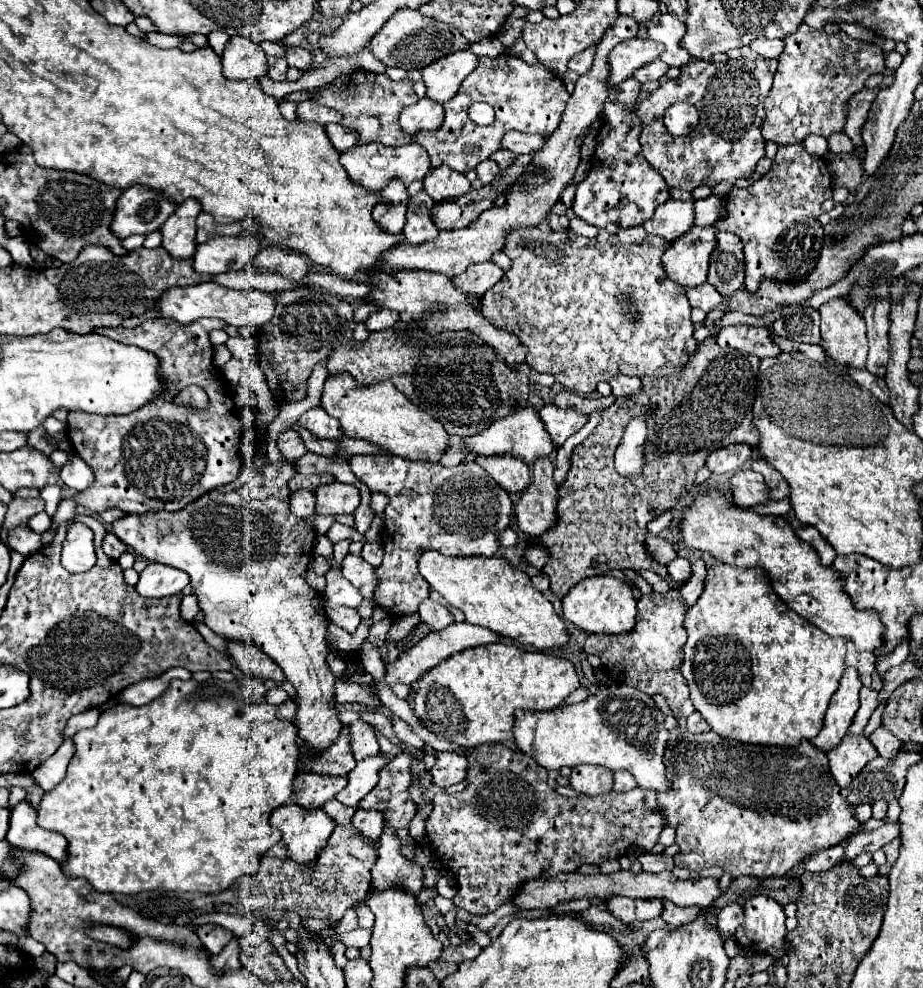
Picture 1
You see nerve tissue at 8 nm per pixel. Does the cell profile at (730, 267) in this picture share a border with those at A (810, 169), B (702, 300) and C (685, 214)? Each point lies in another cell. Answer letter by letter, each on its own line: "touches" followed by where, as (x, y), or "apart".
A: touches (742, 250)
B: touches (715, 288)
C: apart

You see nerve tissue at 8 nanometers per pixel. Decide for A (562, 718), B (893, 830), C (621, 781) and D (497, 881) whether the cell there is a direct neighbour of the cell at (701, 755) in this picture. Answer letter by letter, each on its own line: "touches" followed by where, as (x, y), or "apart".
A: touches (667, 790)
B: touches (849, 837)
C: apart
D: touches (661, 809)

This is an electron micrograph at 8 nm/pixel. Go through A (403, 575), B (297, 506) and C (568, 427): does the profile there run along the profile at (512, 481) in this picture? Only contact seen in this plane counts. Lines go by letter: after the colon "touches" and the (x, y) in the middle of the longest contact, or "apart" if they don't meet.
A: touches (492, 478)
B: apart
C: apart

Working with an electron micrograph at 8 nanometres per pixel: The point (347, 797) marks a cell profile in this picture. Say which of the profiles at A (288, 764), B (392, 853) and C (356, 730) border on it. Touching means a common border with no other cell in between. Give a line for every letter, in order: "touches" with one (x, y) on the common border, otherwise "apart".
A: apart
B: apart
C: touches (368, 757)

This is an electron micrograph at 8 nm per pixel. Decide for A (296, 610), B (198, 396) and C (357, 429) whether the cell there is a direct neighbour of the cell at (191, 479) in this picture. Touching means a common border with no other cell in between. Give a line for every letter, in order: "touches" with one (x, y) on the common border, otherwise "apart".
A: touches (170, 511)
B: touches (190, 405)
C: apart

